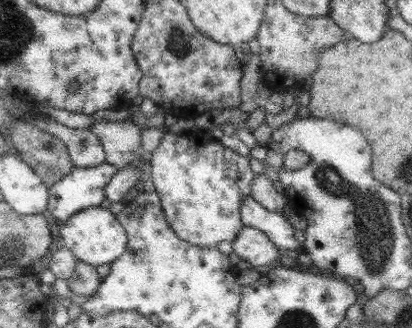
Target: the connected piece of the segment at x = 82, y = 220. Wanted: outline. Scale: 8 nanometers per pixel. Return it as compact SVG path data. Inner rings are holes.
M105 205L93 206L80 211L65 221L60 228L64 247L68 248L80 261L95 267L112 263L126 251L127 235L114 213Z

